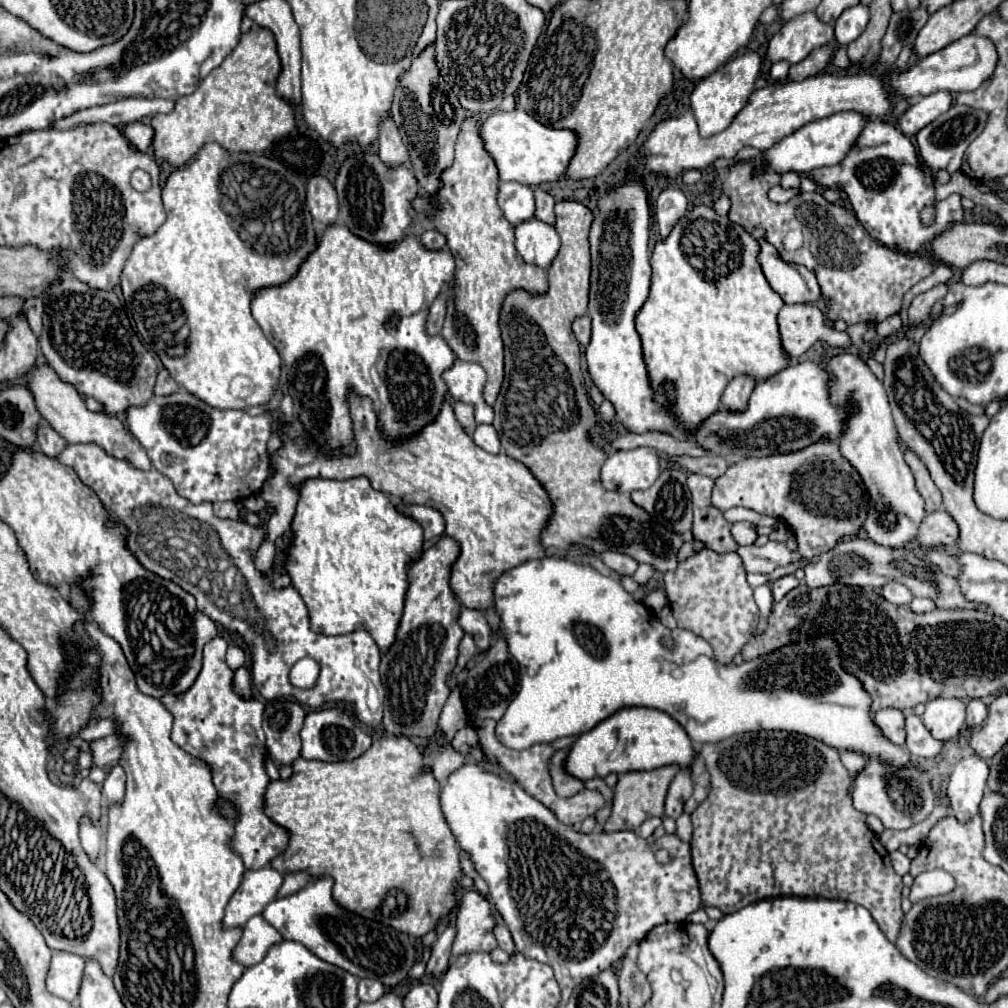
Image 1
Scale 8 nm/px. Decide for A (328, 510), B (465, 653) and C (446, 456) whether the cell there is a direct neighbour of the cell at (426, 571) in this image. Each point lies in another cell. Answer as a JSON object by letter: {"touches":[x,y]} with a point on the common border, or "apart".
{"A":{"touches":[404,603]},"B":{"touches":[458,648]},"C":{"touches":[452,566]}}

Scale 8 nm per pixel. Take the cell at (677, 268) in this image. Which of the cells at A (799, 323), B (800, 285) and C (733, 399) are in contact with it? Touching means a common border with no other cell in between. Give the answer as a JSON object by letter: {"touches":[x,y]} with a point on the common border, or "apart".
{"A":{"touches":[780,336]},"B":{"touches":[764,274]},"C":{"touches":[730,381]}}

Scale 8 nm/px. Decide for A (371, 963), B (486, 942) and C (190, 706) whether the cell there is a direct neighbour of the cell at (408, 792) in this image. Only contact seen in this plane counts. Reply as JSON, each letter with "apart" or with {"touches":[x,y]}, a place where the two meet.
{"A":{"touches":[361,915]},"B":{"touches":[457,903]},"C":{"touches":[276,823]}}

